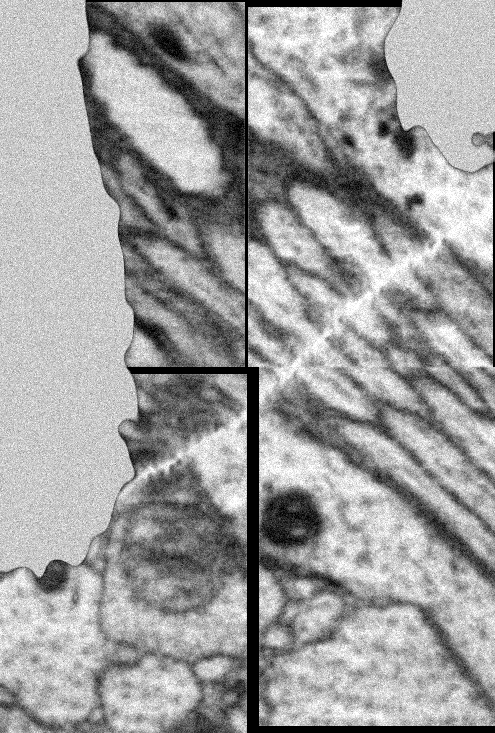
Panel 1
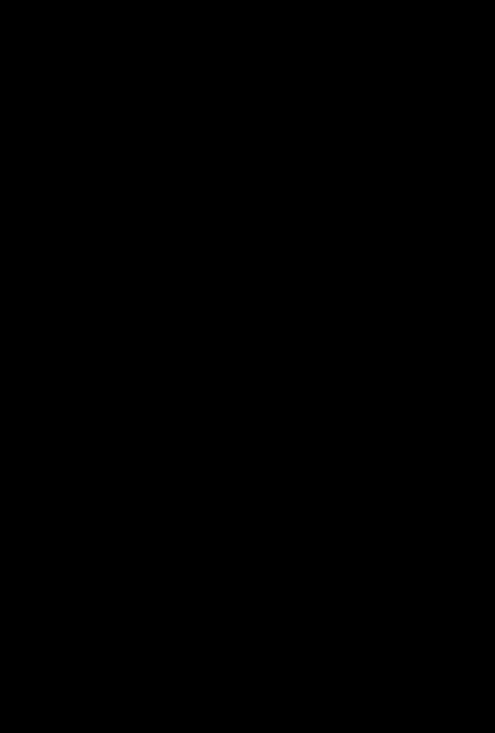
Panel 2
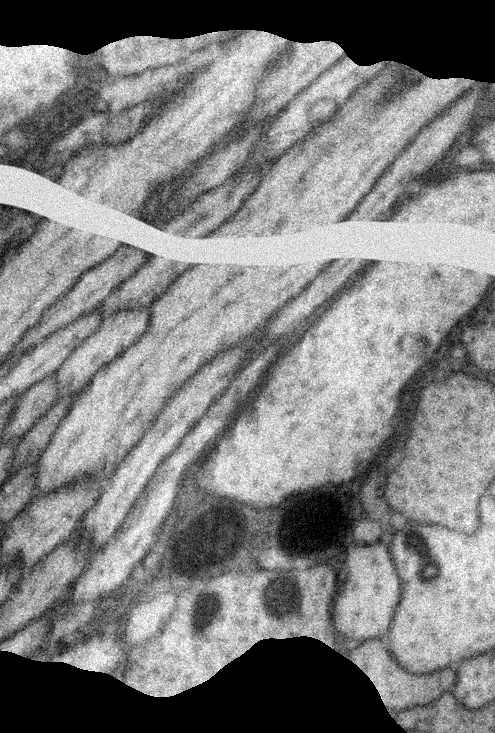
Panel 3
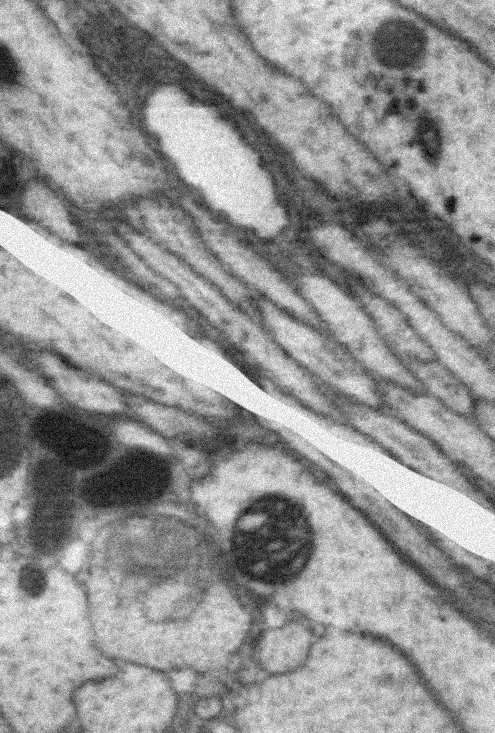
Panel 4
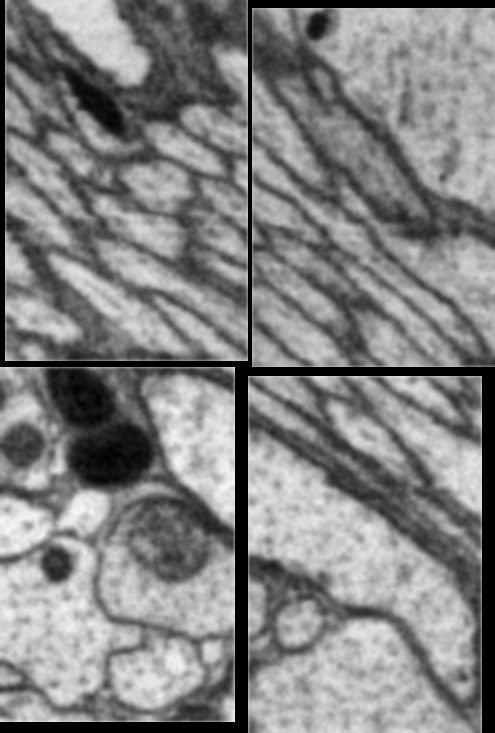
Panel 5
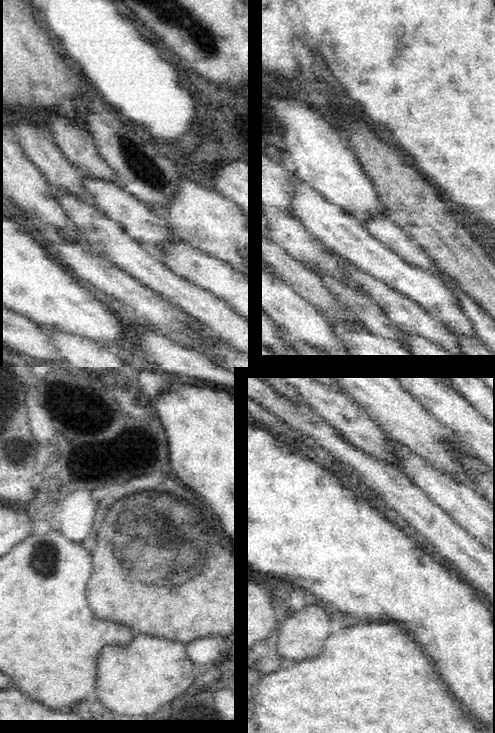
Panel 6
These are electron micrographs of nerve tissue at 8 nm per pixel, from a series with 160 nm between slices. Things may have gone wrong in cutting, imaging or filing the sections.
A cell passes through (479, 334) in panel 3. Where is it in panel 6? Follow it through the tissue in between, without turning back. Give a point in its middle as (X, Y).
(301, 637)

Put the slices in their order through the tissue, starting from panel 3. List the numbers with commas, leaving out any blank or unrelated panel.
3, 5, 6, 1, 4

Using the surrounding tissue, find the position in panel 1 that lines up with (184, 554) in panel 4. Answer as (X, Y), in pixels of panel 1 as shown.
(196, 543)

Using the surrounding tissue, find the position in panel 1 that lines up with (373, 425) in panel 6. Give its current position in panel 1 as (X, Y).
(392, 403)

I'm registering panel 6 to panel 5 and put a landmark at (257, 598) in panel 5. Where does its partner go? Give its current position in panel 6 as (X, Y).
(268, 600)

